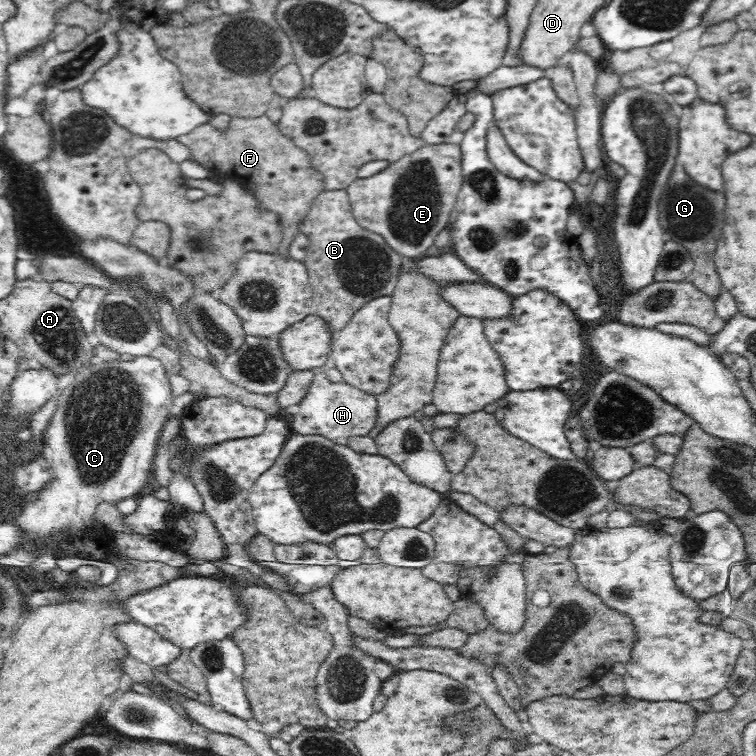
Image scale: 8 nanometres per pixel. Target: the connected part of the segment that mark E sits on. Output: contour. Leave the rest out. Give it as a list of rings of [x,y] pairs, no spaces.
[[[426,144],[375,176],[358,177],[347,189],[356,221],[367,231],[382,236],[402,257],[420,258],[435,247],[436,236],[452,222],[456,197],[463,186],[461,158],[458,144]]]

